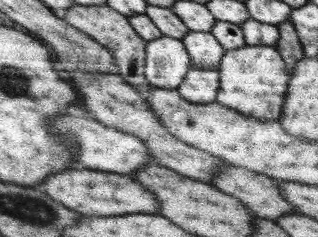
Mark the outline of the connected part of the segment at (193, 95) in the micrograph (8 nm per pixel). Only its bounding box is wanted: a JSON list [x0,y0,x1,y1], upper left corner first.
[177,67,220,104]

